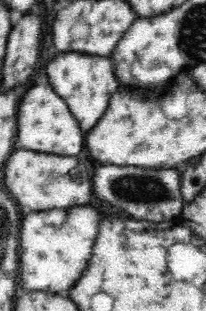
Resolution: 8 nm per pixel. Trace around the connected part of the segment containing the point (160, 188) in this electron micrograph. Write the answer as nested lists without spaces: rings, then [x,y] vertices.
[[[106,165],[94,171],[94,195],[114,205],[114,210],[150,221],[174,220],[185,207],[179,170],[137,165]]]

